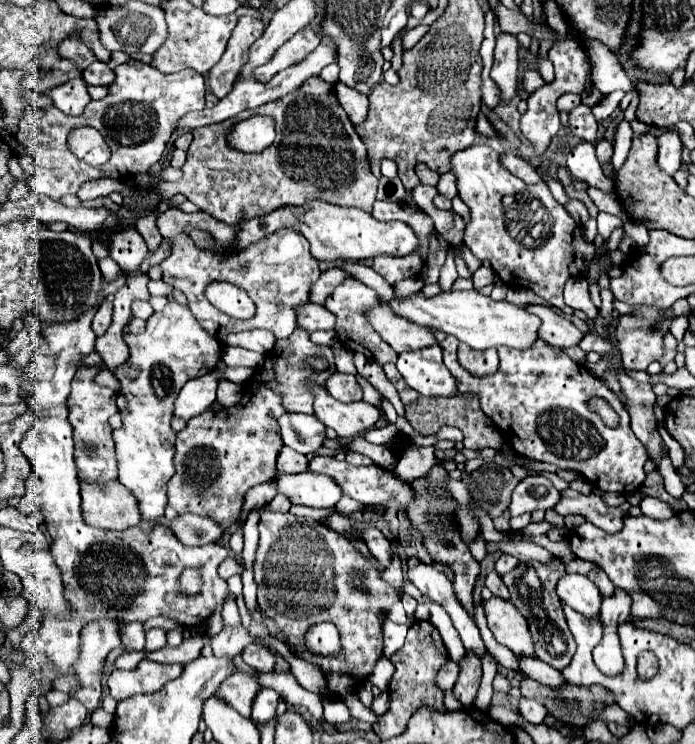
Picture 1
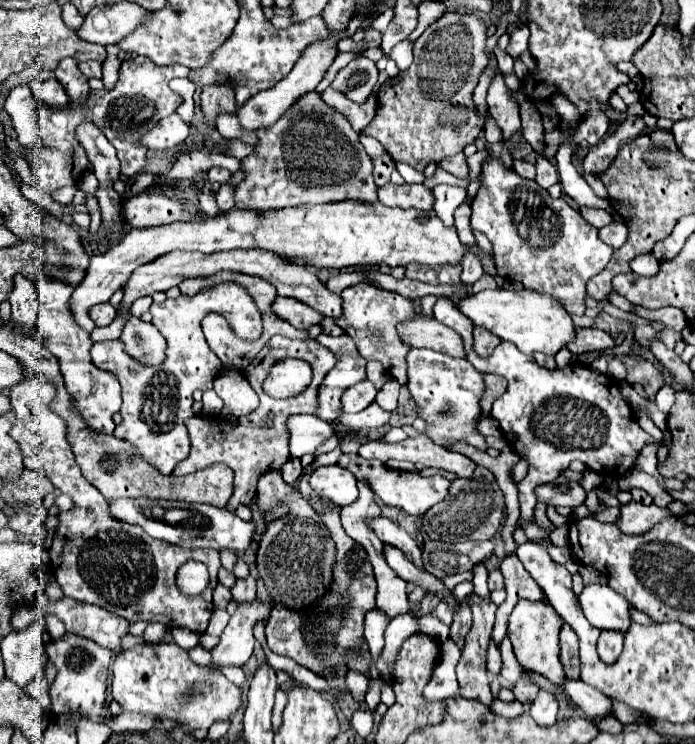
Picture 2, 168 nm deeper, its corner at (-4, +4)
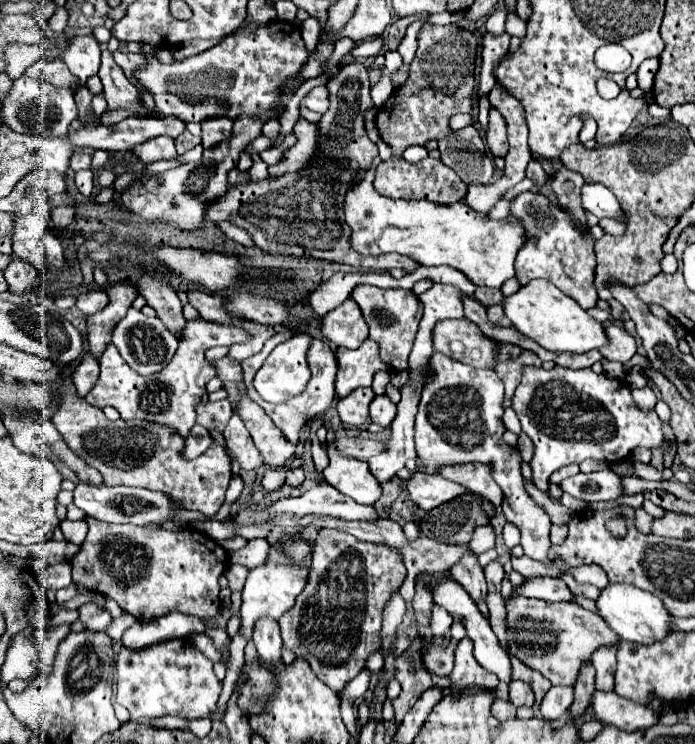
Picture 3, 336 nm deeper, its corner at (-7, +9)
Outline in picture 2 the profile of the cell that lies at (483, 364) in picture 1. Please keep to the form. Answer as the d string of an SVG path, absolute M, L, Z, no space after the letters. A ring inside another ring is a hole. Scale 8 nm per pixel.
M474 328L472 334L474 334L474 350L480 358L488 358L494 352L494 348L500 344L500 340L494 334L486 332L484 328Z

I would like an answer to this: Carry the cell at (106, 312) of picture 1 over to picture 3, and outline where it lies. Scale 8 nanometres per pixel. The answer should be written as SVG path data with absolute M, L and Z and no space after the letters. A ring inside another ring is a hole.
M97 289L97 291L87 291L83 295L77 297L77 307L85 313L85 315L93 315L97 311L101 311L105 305L109 303L105 289Z

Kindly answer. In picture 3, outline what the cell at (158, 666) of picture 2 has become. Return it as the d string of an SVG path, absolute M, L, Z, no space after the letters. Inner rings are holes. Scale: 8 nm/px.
M171 639L141 651L121 649L117 655L117 703L123 705L133 721L149 721L163 715L177 715L187 721L209 717L221 695L211 661L185 639Z

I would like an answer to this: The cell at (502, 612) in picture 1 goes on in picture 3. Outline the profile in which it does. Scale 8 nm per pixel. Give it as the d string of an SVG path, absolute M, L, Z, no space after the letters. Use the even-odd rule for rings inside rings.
M523 595L507 599L507 627L509 627L509 653L523 661L527 667L539 671L553 685L575 685L579 667L591 663L591 655L599 647L613 647L619 643L619 635L607 627L599 613L585 611L577 603L549 603L539 599L527 599ZM519 623L549 623L549 647L541 647L535 633L521 633Z

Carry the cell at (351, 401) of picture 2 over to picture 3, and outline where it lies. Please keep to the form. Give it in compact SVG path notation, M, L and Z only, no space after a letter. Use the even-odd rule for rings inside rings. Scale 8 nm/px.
M359 387L351 391L351 395L337 401L337 411L343 423L351 427L361 427L369 419L369 403L373 401L375 393L371 387Z

